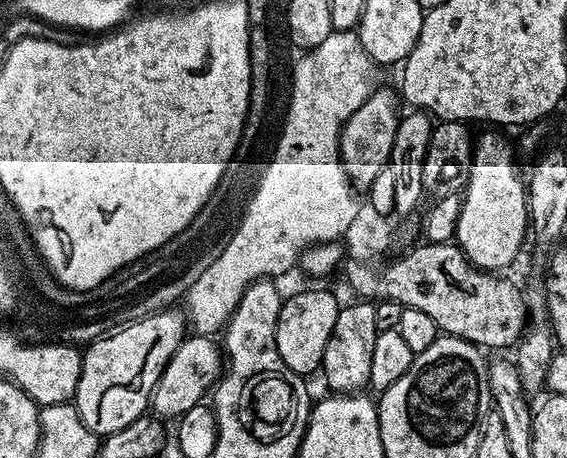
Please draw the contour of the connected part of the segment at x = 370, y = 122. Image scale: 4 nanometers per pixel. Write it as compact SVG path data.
M374 90L367 101L354 113L341 129L341 164L350 183L357 189L368 189L371 181L389 166L391 145L395 141L395 129L399 118L396 94L389 91Z

